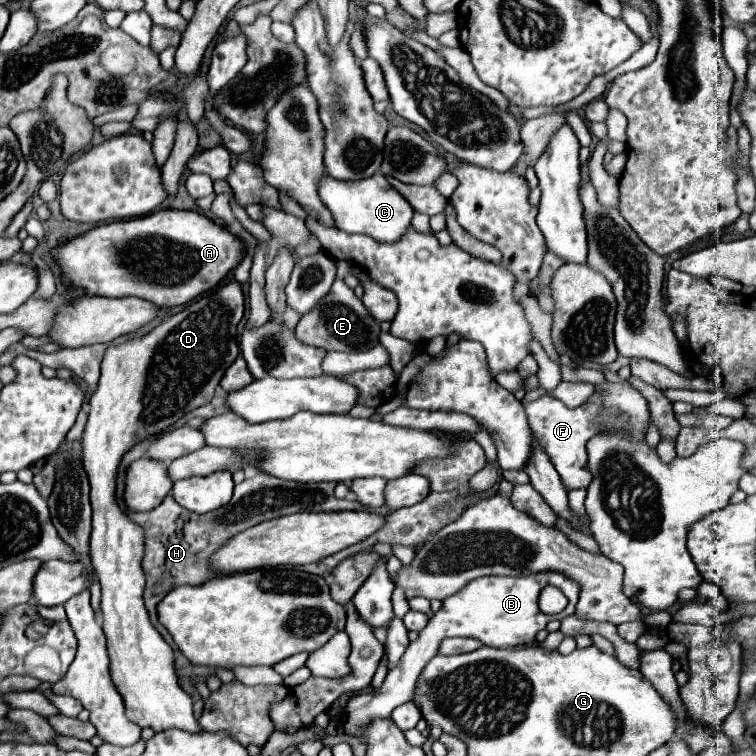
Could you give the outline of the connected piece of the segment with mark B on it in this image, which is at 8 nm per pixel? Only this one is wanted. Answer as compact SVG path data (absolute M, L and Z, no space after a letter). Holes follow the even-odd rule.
M542 571L532 575L520 575L520 577L506 577L506 575L488 575L472 579L466 587L462 587L458 593L446 597L442 601L440 611L434 613L434 617L428 621L428 625L418 633L418 639L412 641L404 655L400 657L400 663L390 667L384 683L372 693L372 695L356 695L348 701L346 715L344 715L344 731L346 735L354 735L362 739L362 727L370 723L372 719L388 719L390 713L412 699L414 685L424 669L424 663L436 655L436 649L442 639L446 637L472 637L482 641L482 645L488 647L520 647L530 645L536 641L536 633L546 629L548 621L552 619L564 619L574 613L576 603L580 597L580 583L572 581L572 577L558 573L558 571ZM546 585L558 587L568 597L568 607L558 615L546 615L538 609L538 597L540 591Z

